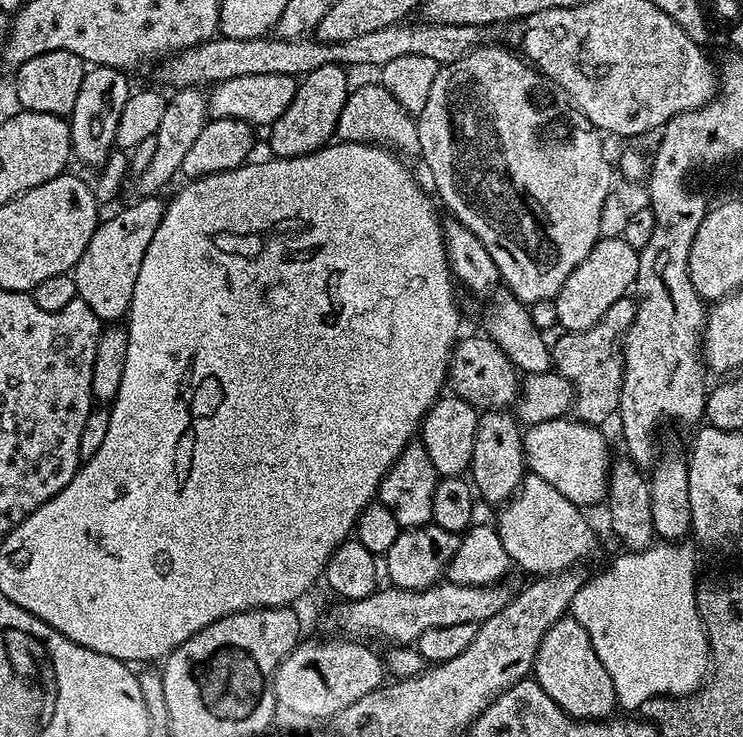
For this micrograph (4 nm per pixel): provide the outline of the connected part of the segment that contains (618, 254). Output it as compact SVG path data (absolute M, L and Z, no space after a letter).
M601 238L594 250L574 266L574 274L562 282L562 290L556 295L556 309L558 310L557 325L564 332L581 332L590 330L618 302L618 298L629 295L630 289L636 283L640 253L630 246L623 238L608 240Z

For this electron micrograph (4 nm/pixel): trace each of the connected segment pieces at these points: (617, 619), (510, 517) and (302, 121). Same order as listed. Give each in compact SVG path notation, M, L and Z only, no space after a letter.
M656 542L651 545L651 547L642 549L640 551L625 551L623 553L624 556L620 556L616 561L613 562L612 565L609 566L605 572L600 572L593 575L589 578L584 585L578 590L576 595L574 595L574 600L571 605L570 614L574 619L581 624L581 626L586 630L586 634L590 634L590 642L594 646L594 654L598 654L598 662L602 662L602 666L606 666L606 674L610 674L610 682L614 682L614 690L616 691L616 702L617 705L621 709L623 708L632 708L632 710L638 710L642 706L642 702L646 702L654 698L655 696L690 696L693 692L696 691L697 688L700 687L701 684L704 683L706 677L710 672L710 653L708 651L708 634L704 631L704 623L700 620L700 611L698 610L698 606L696 605L696 590L698 587L698 579L696 580L695 572L696 572L696 564L692 561L692 552L688 548L680 548L684 546L677 546L672 542Z
M525 475L515 496L499 509L500 517L494 520L496 532L506 546L506 554L518 569L529 572L529 577L554 575L579 565L596 548L596 536L583 516L581 509L570 498L558 494L546 478Z
M339 64L318 66L318 70L309 72L296 85L296 97L286 110L267 129L271 155L276 158L298 158L311 152L317 152L336 136L339 115L346 106L350 93L348 76Z

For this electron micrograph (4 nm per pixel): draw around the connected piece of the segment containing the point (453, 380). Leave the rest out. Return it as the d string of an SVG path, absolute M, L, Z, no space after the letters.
M487 335L457 339L448 362L447 387L451 395L462 398L477 410L504 410L518 399L518 369Z

